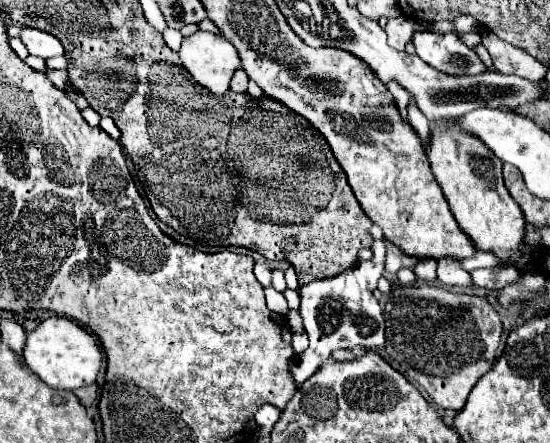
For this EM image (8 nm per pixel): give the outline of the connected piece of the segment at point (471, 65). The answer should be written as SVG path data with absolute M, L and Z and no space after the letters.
M423 31L413 35L413 43L417 55L431 65L433 69L447 75L479 75L485 73L485 63L477 57L477 53L461 43L455 33L433 33Z

